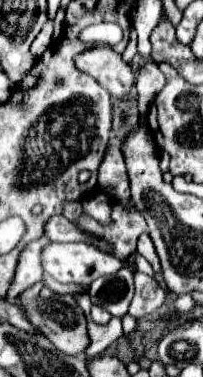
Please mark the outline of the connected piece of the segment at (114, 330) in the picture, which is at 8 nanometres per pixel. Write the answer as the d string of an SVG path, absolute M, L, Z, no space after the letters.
M84 312L84 314L88 318L88 336L90 336L90 344L84 350L84 356L90 360L98 356L104 348L108 348L112 342L116 342L120 336L124 336L124 332L122 332L120 318L112 318L106 326L100 326L90 318L90 312Z

